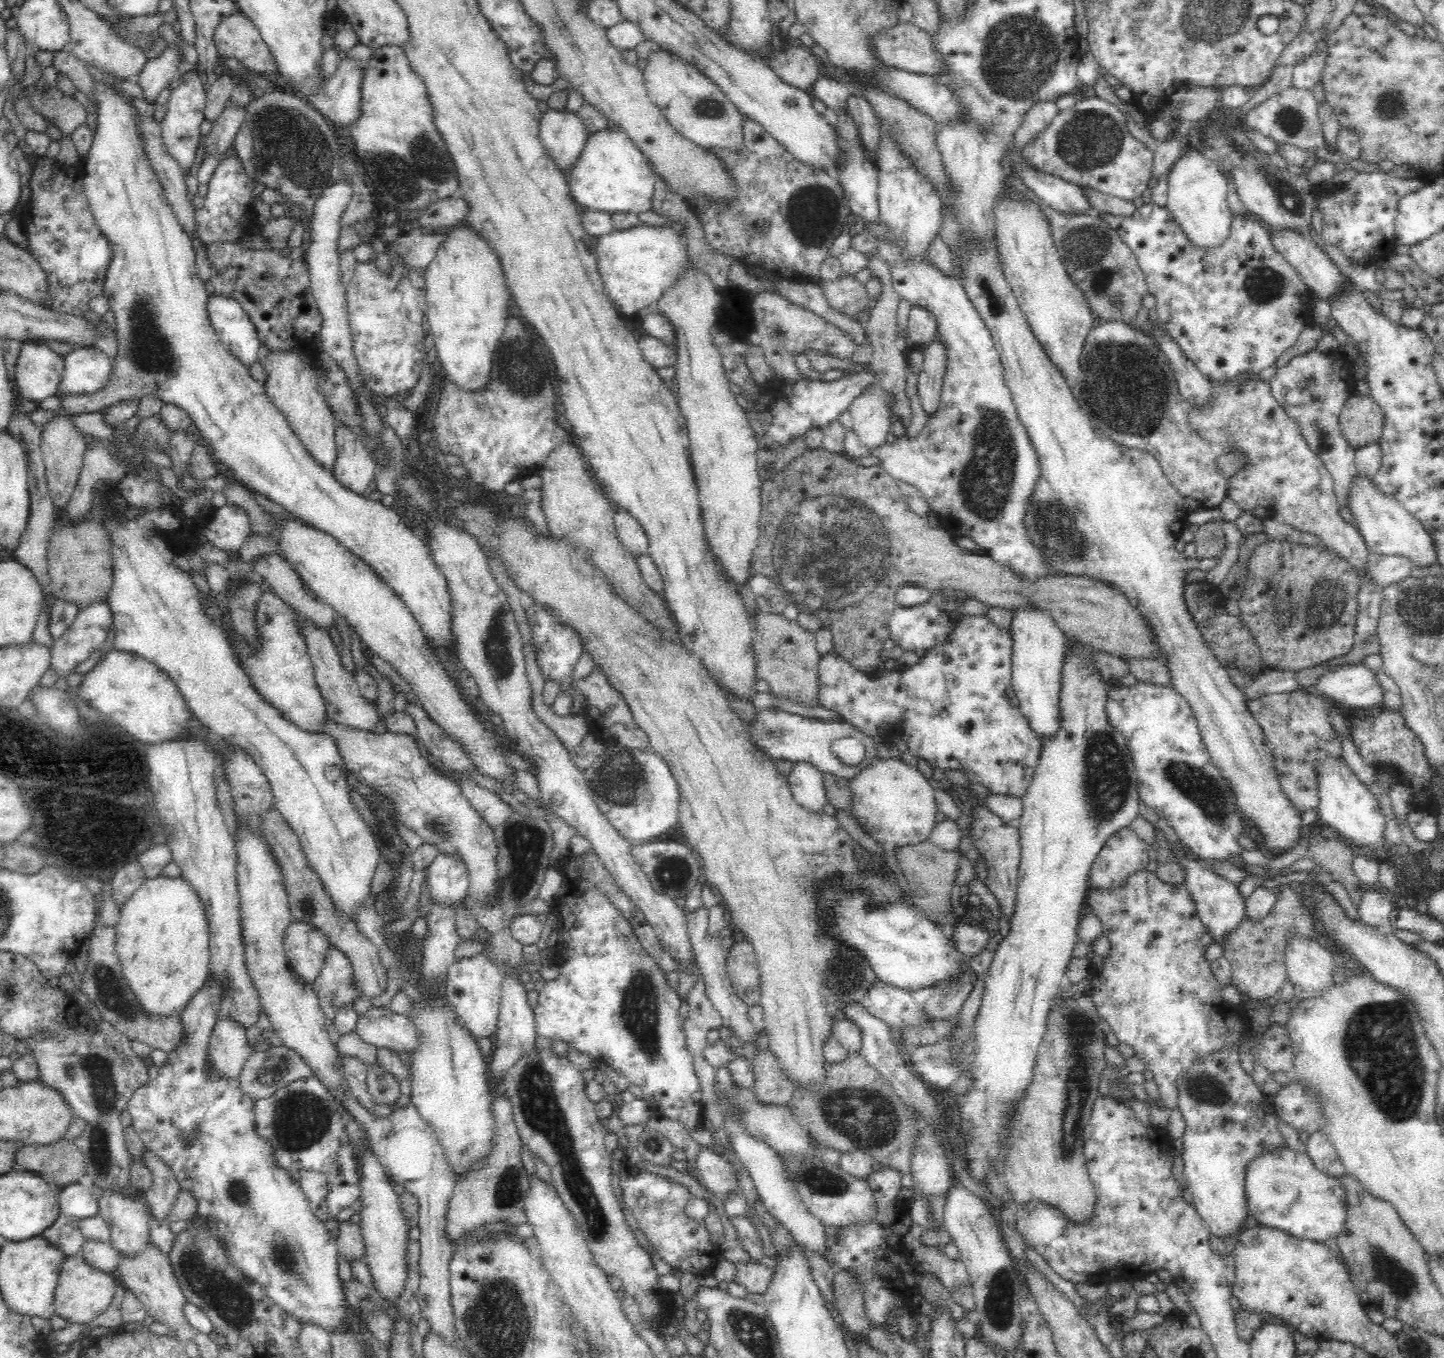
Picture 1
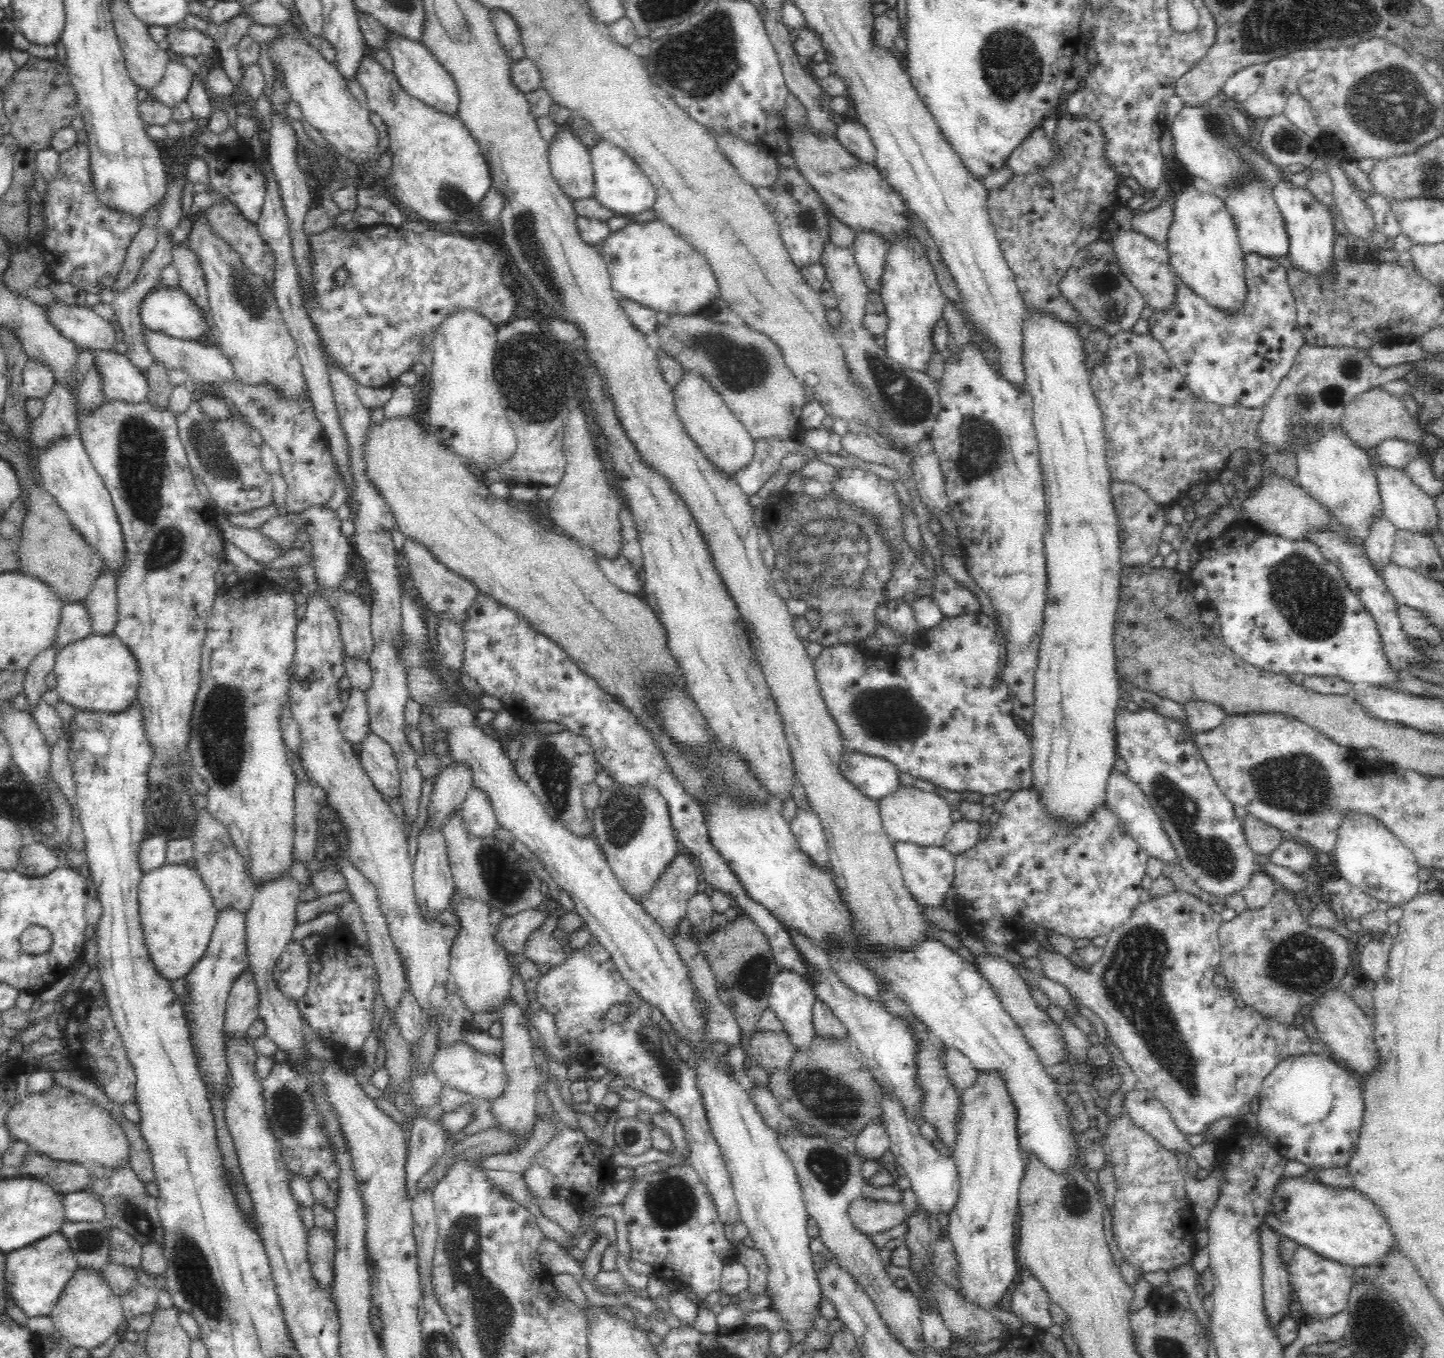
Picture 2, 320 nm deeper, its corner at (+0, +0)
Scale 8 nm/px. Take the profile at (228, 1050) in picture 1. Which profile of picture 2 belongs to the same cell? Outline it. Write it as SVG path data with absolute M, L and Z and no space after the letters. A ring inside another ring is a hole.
M249 966L234 980L225 1011L225 1032L248 1037L248 1028L260 1019L259 990Z

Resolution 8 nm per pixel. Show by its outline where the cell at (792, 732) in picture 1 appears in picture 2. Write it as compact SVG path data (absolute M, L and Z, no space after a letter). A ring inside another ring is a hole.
M855 752L842 758L842 775L867 798L878 802L900 790L900 772L894 764L878 756Z

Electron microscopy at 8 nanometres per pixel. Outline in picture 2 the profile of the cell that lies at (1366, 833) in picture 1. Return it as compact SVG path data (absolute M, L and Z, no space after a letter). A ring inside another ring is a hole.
M1348 812L1346 819L1341 820L1333 852L1341 879L1350 882L1367 896L1387 903L1390 907L1401 907L1419 893L1420 866L1414 854L1386 830L1382 822L1370 816Z

